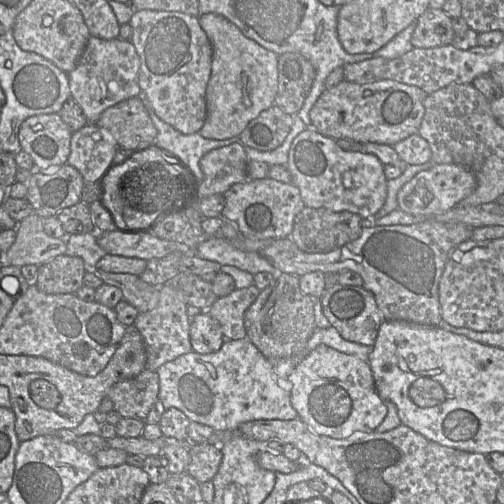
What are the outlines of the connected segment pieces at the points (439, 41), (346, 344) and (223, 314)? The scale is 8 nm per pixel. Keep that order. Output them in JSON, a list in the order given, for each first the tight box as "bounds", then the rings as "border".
[{"bounds":[412,7,455,48],"border":[[[429,7],[417,19],[412,45],[416,48],[444,46],[452,44],[455,36],[452,18],[443,9]]]},{"bounds":[303,328,373,362],"border":[[[316,328],[303,350],[305,357],[318,345],[324,344],[345,354],[355,355],[368,362],[373,346],[366,346],[344,339],[336,328]]]},{"bounds":[208,284,260,340],"border":[[[255,284],[236,288],[227,296],[219,297],[208,309],[210,315],[219,322],[225,340],[247,337],[244,315],[259,294],[260,290]]]}]

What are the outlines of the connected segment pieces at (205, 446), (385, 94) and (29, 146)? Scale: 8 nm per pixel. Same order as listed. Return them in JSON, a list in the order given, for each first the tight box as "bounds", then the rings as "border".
[{"bounds":[187,442,222,483],"border":[[[202,442],[190,444],[190,463],[187,473],[199,483],[212,481],[222,461],[219,444]]]},{"bounds":[310,79,428,145],"border":[[[390,79],[368,83],[347,80],[327,88],[310,110],[313,129],[337,139],[351,139],[360,143],[375,142],[394,145],[418,133],[424,117],[424,99],[428,94],[417,86]]]},{"bounds":[19,113,72,170],"border":[[[59,113],[39,114],[27,118],[21,124],[19,141],[22,150],[33,159],[37,170],[52,170],[67,163],[72,133]]]}]

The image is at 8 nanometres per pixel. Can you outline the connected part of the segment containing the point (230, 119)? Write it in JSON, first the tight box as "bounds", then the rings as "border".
{"bounds":[198,13,279,140],"border":[[[207,13],[198,18],[212,45],[212,69],[206,89],[207,115],[199,133],[215,140],[238,137],[251,120],[275,104],[279,55],[244,36],[219,14]]]}

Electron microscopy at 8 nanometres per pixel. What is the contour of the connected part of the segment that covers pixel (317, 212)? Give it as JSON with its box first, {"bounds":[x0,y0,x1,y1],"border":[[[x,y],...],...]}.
{"bounds":[289,206,366,252],"border":[[[305,206],[295,216],[289,238],[305,252],[330,252],[356,240],[366,225],[357,213]]]}

